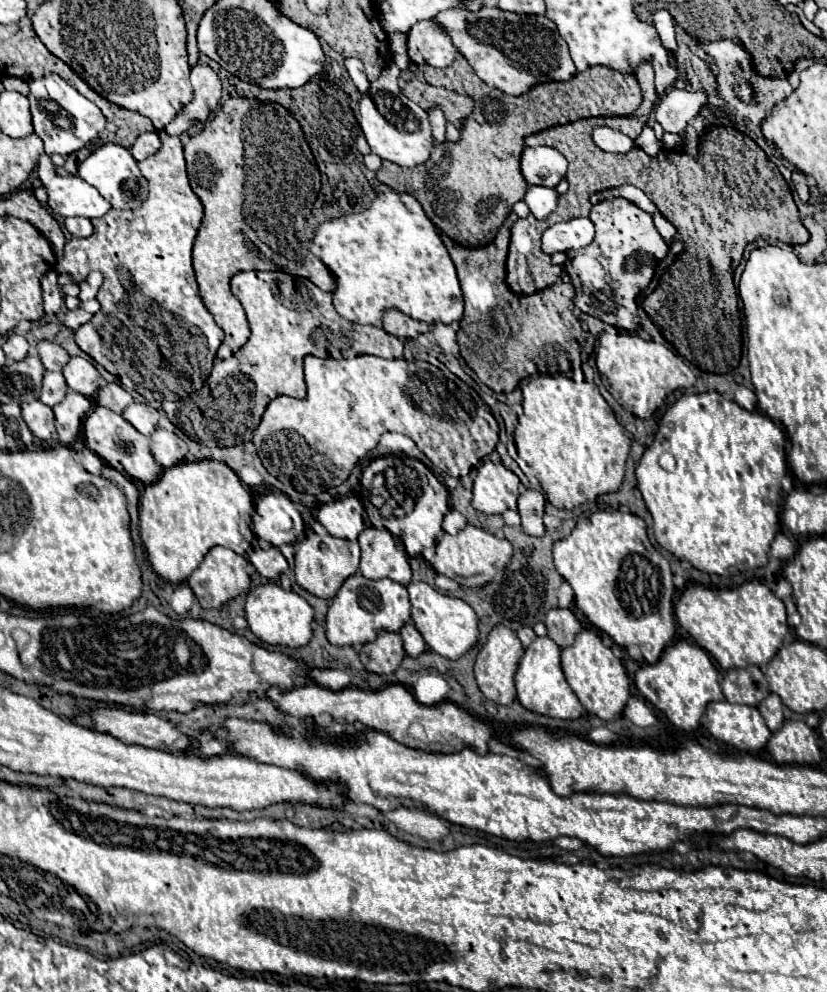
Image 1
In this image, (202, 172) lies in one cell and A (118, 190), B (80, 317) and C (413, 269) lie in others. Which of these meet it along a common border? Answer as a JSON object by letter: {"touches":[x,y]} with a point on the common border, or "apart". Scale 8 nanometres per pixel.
{"A":"apart","B":"apart","C":{"touches":[323,263]}}

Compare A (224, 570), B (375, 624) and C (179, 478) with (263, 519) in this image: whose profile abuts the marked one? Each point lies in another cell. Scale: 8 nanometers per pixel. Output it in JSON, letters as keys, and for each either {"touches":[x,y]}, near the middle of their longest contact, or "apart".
{"A":"apart","B":"apart","C":{"touches":[251,518]}}

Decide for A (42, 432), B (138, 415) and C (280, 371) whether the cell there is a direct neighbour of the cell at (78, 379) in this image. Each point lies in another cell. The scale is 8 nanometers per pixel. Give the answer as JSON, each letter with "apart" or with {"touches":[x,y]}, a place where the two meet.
{"A":"apart","B":"apart","C":"apart"}

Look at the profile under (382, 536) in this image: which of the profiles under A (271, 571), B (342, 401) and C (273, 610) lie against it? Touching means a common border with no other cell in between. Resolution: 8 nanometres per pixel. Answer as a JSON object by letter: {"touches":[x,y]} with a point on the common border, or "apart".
{"A":"apart","B":"apart","C":"apart"}

